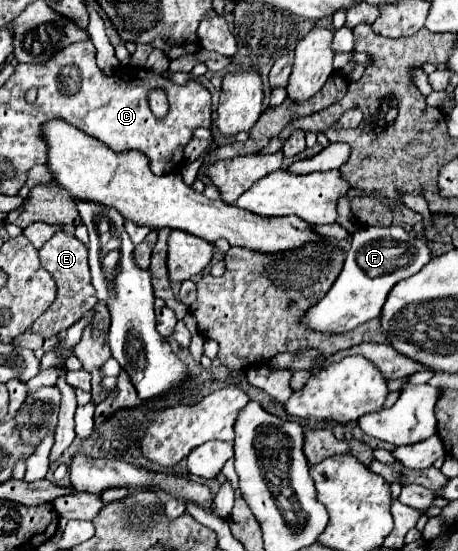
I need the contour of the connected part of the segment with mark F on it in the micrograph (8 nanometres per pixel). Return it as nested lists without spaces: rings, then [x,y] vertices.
[[[367,226],[353,232],[351,238],[353,244],[345,254],[345,264],[339,278],[335,280],[327,296],[319,304],[315,304],[303,318],[303,324],[307,324],[309,328],[327,334],[343,334],[367,320],[381,316],[383,304],[393,286],[417,274],[431,260],[427,242],[413,238],[401,226]]]

